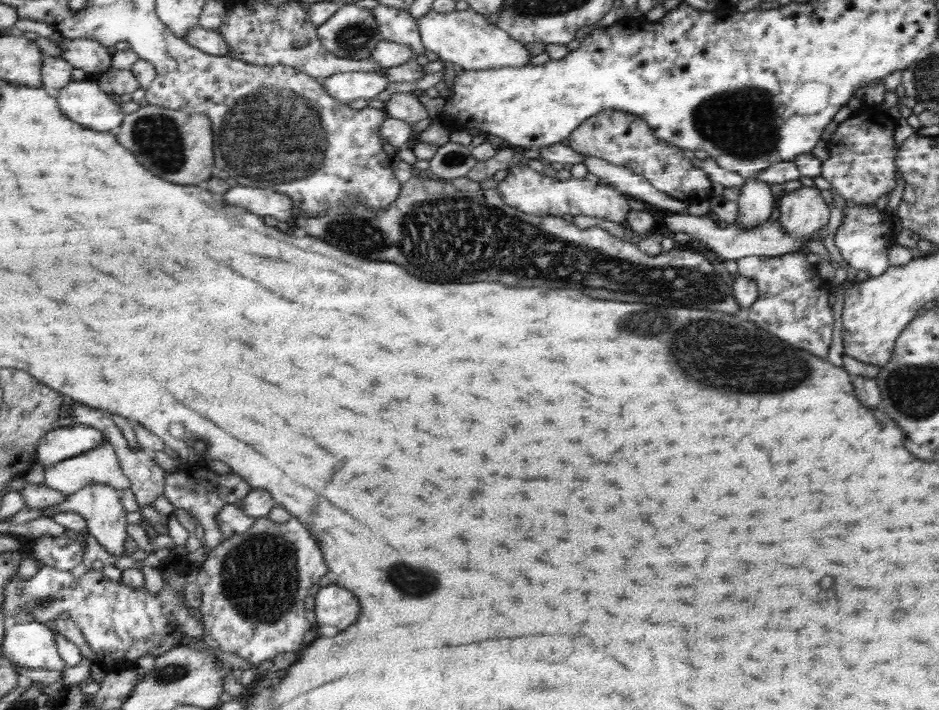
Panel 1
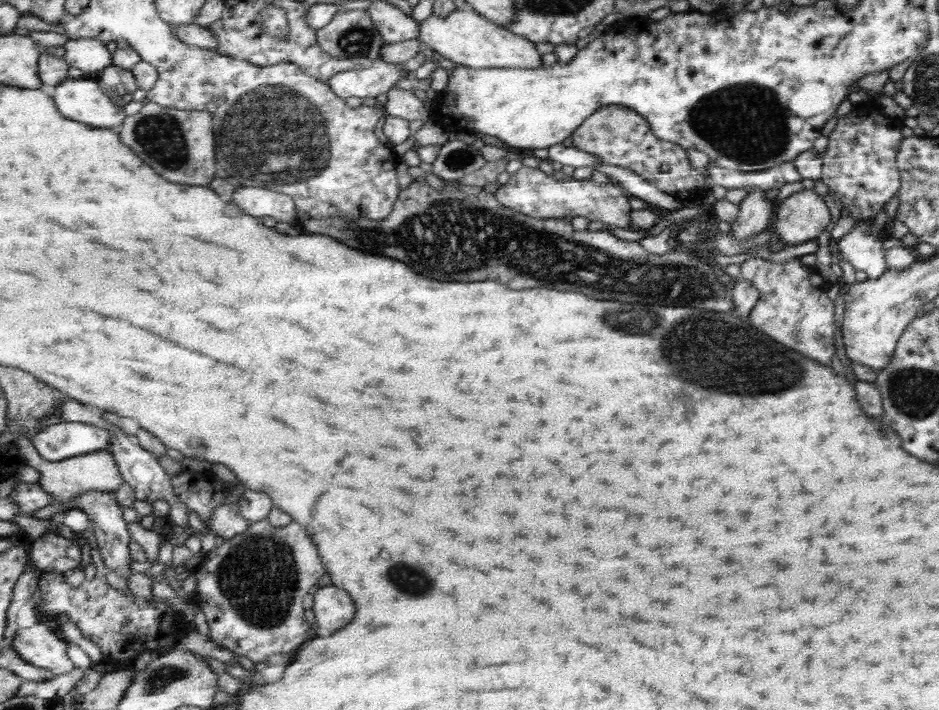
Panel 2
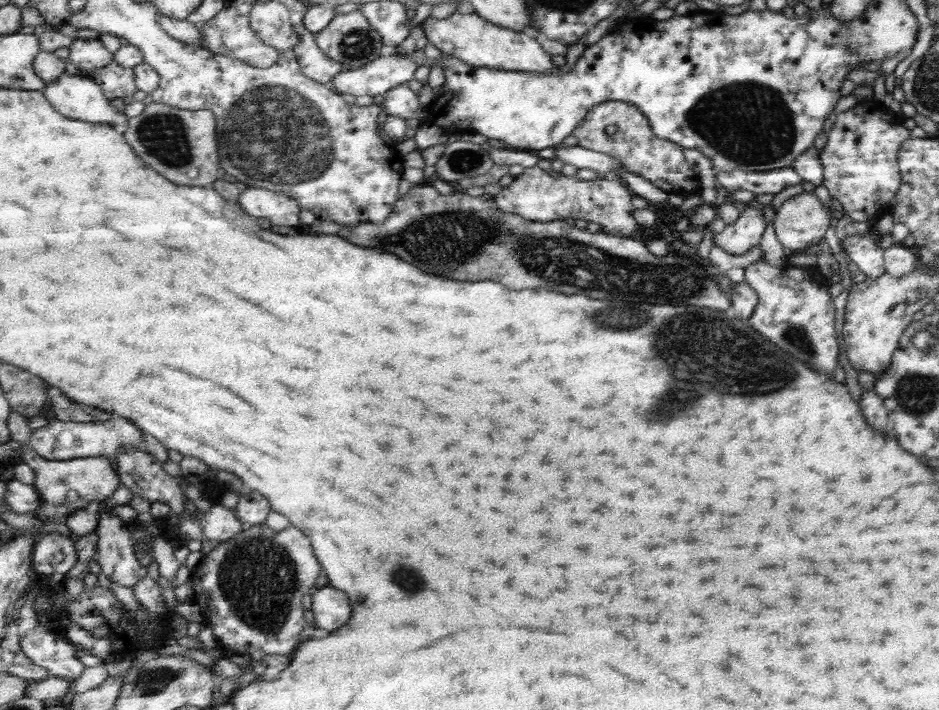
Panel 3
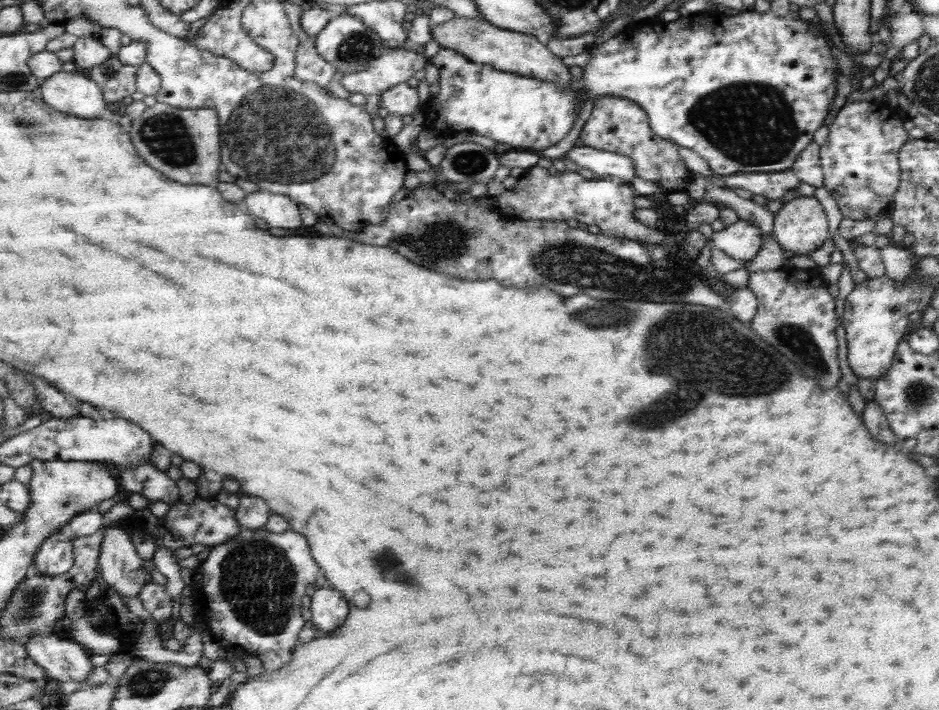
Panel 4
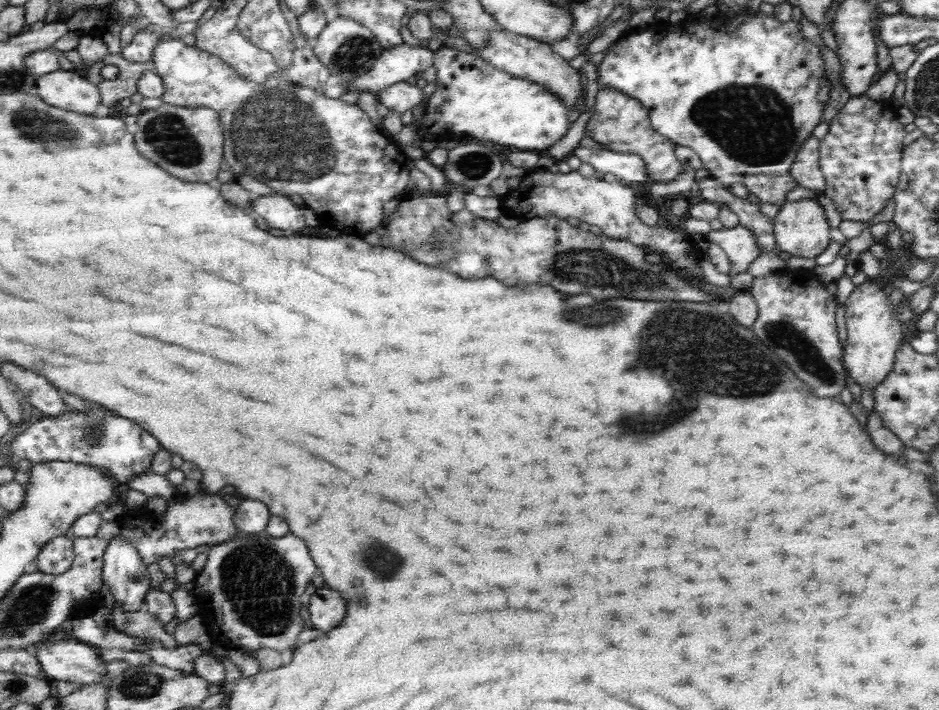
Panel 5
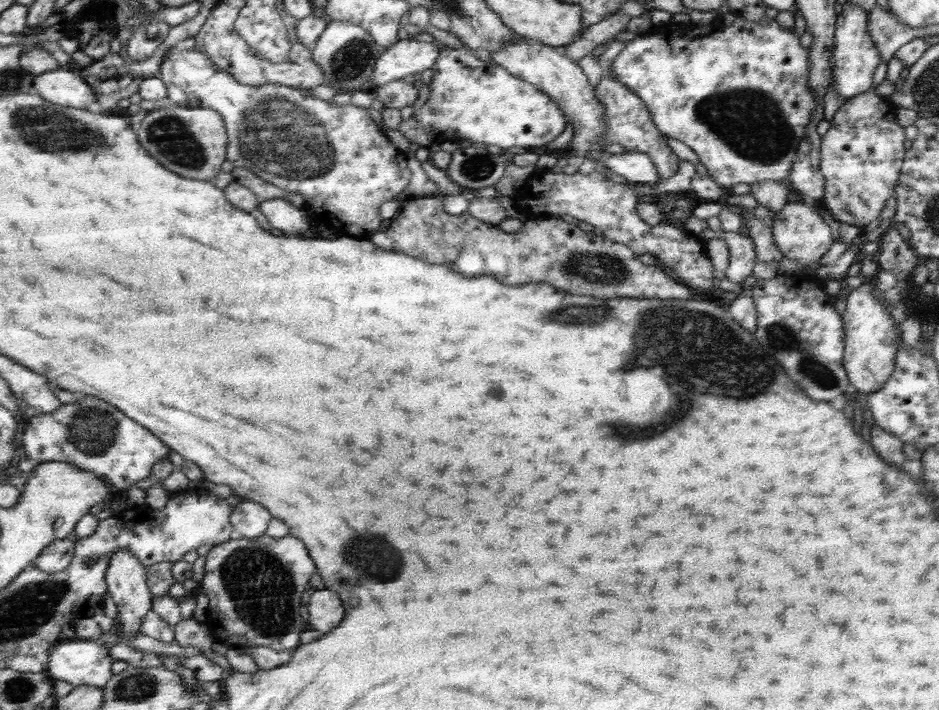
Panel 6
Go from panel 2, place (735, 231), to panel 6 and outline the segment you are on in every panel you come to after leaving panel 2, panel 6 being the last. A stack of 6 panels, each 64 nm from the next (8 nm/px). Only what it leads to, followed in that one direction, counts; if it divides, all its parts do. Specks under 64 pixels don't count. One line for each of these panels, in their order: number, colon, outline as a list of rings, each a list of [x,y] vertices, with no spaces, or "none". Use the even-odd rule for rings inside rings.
3: [[[751,200],[749,208],[743,210],[735,222],[731,222],[721,234],[713,234],[713,246],[719,246],[733,256],[743,256],[743,252],[757,246],[767,226],[761,208],[761,204]]]
4: [[[737,220],[735,224],[713,232],[709,238],[709,244],[713,244],[713,248],[719,248],[735,260],[753,260],[761,248],[761,242],[763,238],[759,228],[753,222],[745,220]]]
5: [[[733,226],[727,230],[711,230],[707,234],[707,240],[711,244],[717,244],[733,264],[729,270],[729,276],[747,272],[749,264],[761,254],[753,232],[749,232],[745,226]]]
6: [[[707,228],[697,236],[703,242],[709,238],[717,238],[717,236],[721,236],[725,240],[727,250],[729,250],[729,266],[725,270],[725,278],[729,278],[733,284],[741,284],[745,278],[751,276],[753,266],[757,262],[757,254],[755,254],[755,246],[747,234],[743,234],[743,232],[725,234],[725,232],[713,232]]]

